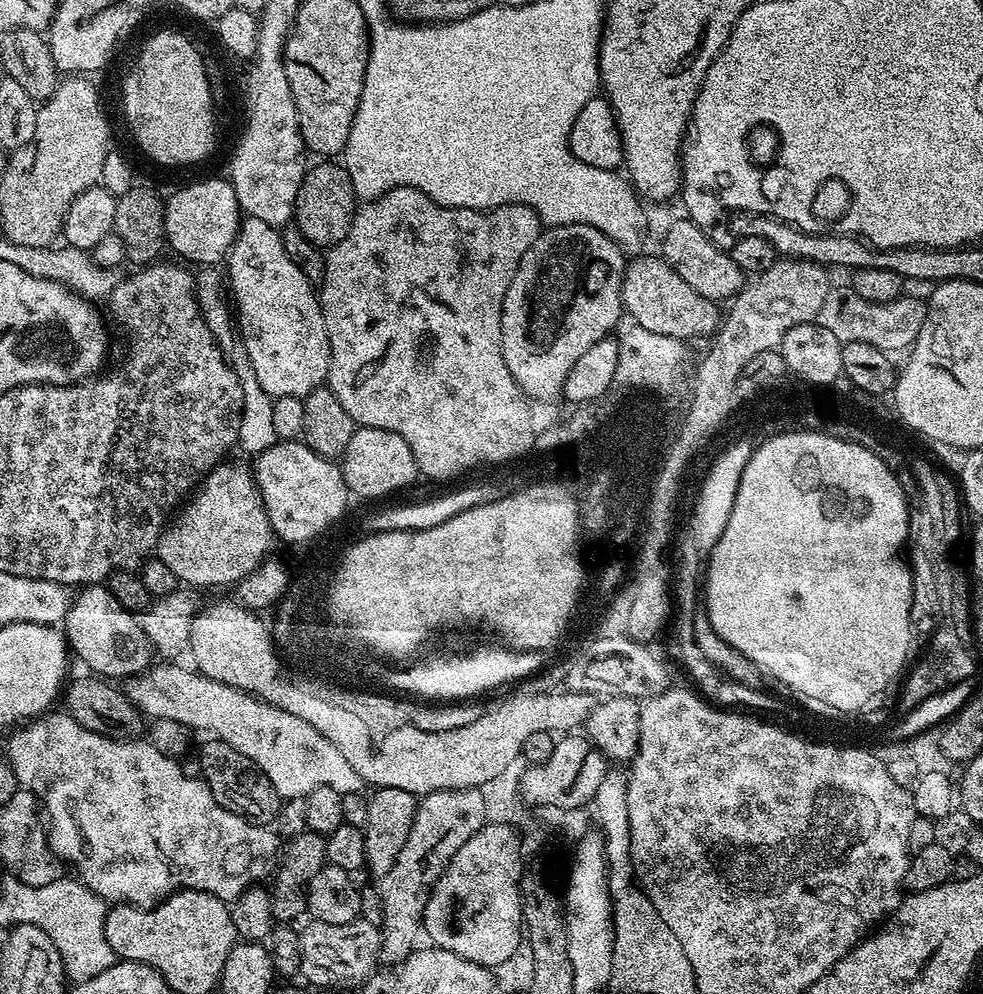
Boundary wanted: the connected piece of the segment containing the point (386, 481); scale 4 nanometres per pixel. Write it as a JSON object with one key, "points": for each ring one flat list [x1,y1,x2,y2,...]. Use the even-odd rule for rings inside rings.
{"points":[[357,427,356,433,350,438,350,446,346,446,342,471,349,493,364,500,376,500,379,496,400,492,420,476,420,467,414,462,414,454,410,454,410,446,406,446,403,438,398,438,398,434,390,430,362,427]]}

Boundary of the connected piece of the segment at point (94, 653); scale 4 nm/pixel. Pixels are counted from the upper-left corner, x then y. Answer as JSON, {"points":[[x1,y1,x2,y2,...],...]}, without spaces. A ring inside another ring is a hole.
{"points":[[103,583,81,587,68,605,62,631,66,643,80,660,85,660,100,678,120,682,148,671,154,660,152,643,146,638,139,619,120,605,118,598],[152,660,152,661,151,661],[110,676,113,676,110,677]]}

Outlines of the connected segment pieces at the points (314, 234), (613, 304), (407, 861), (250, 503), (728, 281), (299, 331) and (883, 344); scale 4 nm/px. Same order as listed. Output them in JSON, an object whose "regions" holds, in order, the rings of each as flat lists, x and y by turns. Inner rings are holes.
{"regions":[[[336,162,316,163,313,163,305,172,304,184,298,190,294,224,313,246,327,250,333,248,338,242,342,242,346,234,350,234,350,226,358,201,356,191,353,190,348,177,347,168]],[[558,224,545,227,541,231,540,237,530,246,530,250,526,250,522,254,518,270,514,274,514,278,506,290,506,298,502,302,500,321,502,322,502,354,506,358,506,366,510,370,510,374,516,379,525,396,533,401,552,400,555,396,559,397,563,393,564,383,574,362,578,362,578,358,582,358,582,354,586,354,586,350,590,350,590,346,594,346,594,342,607,340,617,331,616,323,619,322,620,316,622,317,624,312,624,303,620,297,620,277,623,276,625,267,626,256,622,249,613,240,606,238,606,234,602,234,602,230,594,230,594,226,585,224]],[[455,788,454,790,438,790,429,796,419,797,414,814,414,826,410,826,410,838,406,838,406,846,398,850,398,858,394,858,394,866,379,877,378,889,381,898,382,920,380,930,380,960,388,966,399,966,417,947,416,935,419,937,424,923,426,902,432,894,432,887,444,875,446,866,462,845,470,842,470,838,486,823,486,802,479,788]],[[228,463,217,464,204,477,191,499,179,509,180,517,173,519,160,535,158,558,174,570,177,581,185,580,185,585,197,589,211,584,232,586,243,580,260,567,269,555,268,543,274,540,253,469]],[[689,218,676,220,665,230,662,258,690,287,698,290,698,294,702,294,707,300,727,301,735,297,746,283,745,273,741,272,740,267,732,261,731,255,719,248,707,233]],[[253,216,247,217,241,223,240,230,236,233,236,241,227,254,227,264,226,284,229,289,232,287,230,300,234,305,235,319,238,321,238,337,249,354,250,363,254,366,262,390,273,398,308,396,327,381,328,363,332,357,328,345,328,331,324,325,324,313,320,311,318,292,313,281,308,280,302,270,294,266,294,262,290,262,290,254,286,254,281,229,272,228]],[[833,287,826,294,826,302,822,302,822,310,818,310,815,323,830,330,841,345,850,342,866,342,866,346,874,346,878,350,895,354,911,349,924,325,928,313,925,301,915,300,909,294,901,294,897,300,885,304,866,302,866,298,858,298,852,293,851,287]]]}

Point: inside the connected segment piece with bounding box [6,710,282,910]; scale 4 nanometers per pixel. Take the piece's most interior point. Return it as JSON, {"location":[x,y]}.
{"location":[153,833]}

